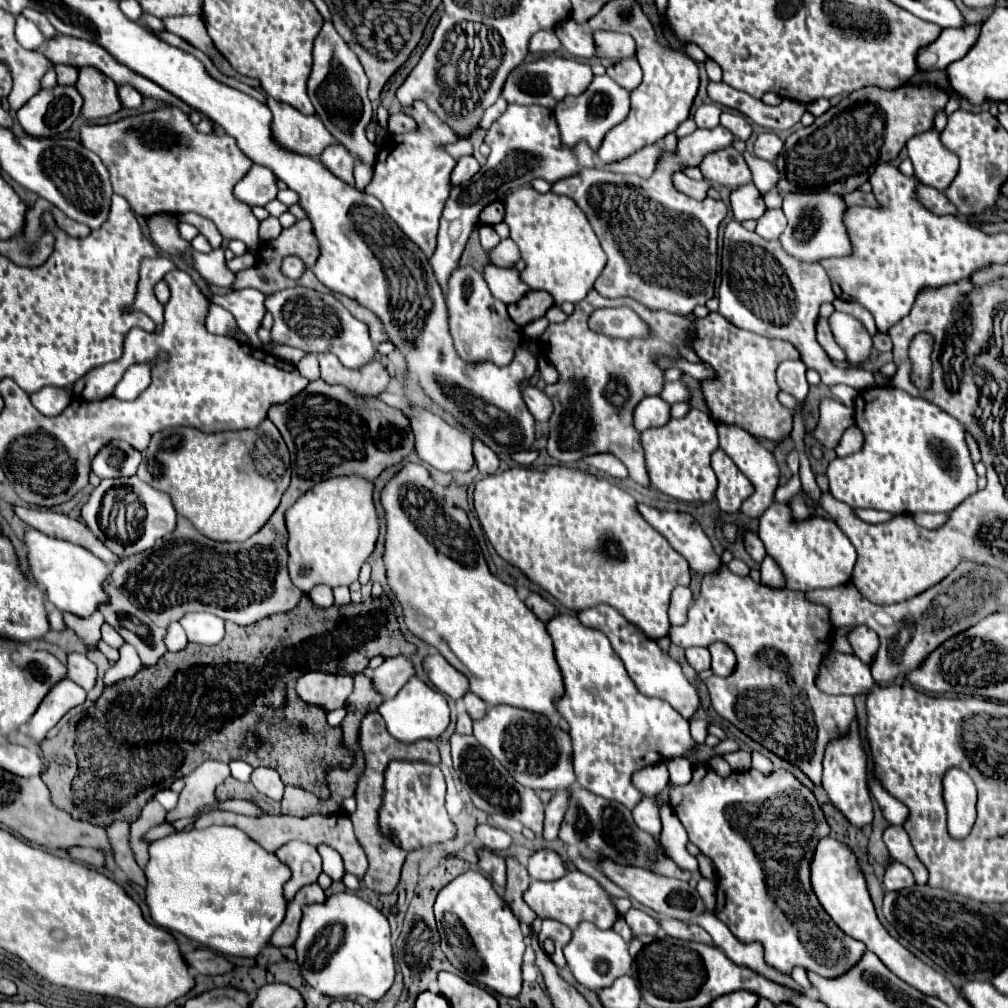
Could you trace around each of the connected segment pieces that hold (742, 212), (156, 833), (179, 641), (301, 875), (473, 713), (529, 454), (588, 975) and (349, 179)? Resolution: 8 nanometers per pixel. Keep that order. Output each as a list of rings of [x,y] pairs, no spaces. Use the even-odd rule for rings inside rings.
[[[754,183],[742,185],[732,191],[732,211],[736,221],[746,221],[746,219],[760,219],[766,211],[766,205],[762,201],[760,191],[754,187]]]
[[[164,823],[158,825],[156,827],[151,828],[143,837],[143,839],[151,843],[157,839],[170,835],[170,833],[174,833],[175,829],[170,823]]]
[[[172,623],[168,627],[168,633],[166,633],[166,647],[168,651],[182,651],[186,647],[188,639],[186,639],[186,633],[182,631],[182,625],[180,623]]]
[[[290,841],[284,847],[276,851],[276,857],[290,867],[292,877],[284,885],[284,897],[290,901],[296,891],[308,883],[314,883],[318,875],[322,873],[322,859],[316,851],[316,847],[302,843],[302,841]]]
[[[468,693],[466,697],[464,697],[464,705],[466,705],[466,709],[468,709],[468,715],[476,721],[476,719],[482,719],[482,715],[486,715],[486,711],[488,711],[488,705],[480,699],[480,697],[476,697],[474,693]]]
[[[534,450],[519,451],[512,455],[512,459],[520,465],[529,466],[538,458],[538,456],[539,451],[538,454]]]
[[[580,923],[578,929],[574,929],[572,941],[564,947],[564,955],[574,979],[590,991],[602,991],[610,987],[618,977],[626,975],[632,965],[628,943],[612,929],[602,931],[594,927],[594,923]]]
[[[332,143],[330,147],[326,147],[326,151],[322,151],[320,161],[334,173],[338,175],[342,181],[354,185],[354,157],[346,151],[346,147],[342,147],[342,143]]]

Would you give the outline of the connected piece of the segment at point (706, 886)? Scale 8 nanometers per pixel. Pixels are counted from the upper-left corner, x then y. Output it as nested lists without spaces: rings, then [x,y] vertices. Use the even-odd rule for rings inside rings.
[[[700,875],[698,879],[698,893],[704,901],[704,905],[708,907],[708,911],[714,911],[714,903],[716,903],[716,883],[712,879],[706,879]]]

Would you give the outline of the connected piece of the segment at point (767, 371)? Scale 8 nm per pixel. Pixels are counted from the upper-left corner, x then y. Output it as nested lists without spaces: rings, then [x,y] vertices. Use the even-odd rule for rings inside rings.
[[[708,313],[704,319],[698,319],[696,333],[698,335],[692,343],[694,351],[718,373],[718,379],[702,383],[702,391],[714,421],[738,425],[756,437],[774,441],[784,441],[790,437],[792,415],[776,399],[780,391],[776,383],[776,367],[786,359],[800,359],[794,345],[784,339],[770,339],[738,329],[720,313]]]

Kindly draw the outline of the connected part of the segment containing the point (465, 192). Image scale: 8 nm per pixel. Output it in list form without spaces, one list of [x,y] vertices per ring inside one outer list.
[[[508,105],[506,111],[486,131],[484,143],[490,145],[492,149],[486,165],[470,181],[460,183],[458,187],[452,187],[446,207],[442,211],[438,247],[434,255],[430,257],[430,265],[444,293],[448,291],[448,279],[452,271],[458,267],[458,259],[464,251],[464,245],[472,229],[478,225],[478,215],[488,203],[492,203],[494,199],[506,197],[512,189],[528,185],[536,177],[542,177],[548,183],[556,183],[558,179],[576,175],[584,167],[594,167],[594,151],[586,143],[580,143],[572,151],[564,149],[560,145],[558,127],[556,127],[556,119],[552,111],[538,105],[528,105],[528,107]]]

